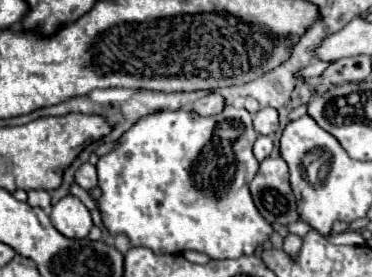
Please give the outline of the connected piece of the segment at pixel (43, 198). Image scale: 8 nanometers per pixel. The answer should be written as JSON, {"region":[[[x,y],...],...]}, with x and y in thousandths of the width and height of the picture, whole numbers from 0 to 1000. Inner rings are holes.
{"region":[[[89,682],[89,690],[78,697],[73,733],[89,740],[89,747],[110,747],[121,769],[137,762],[137,704],[132,704],[126,690],[116,690],[116,682]]]}

